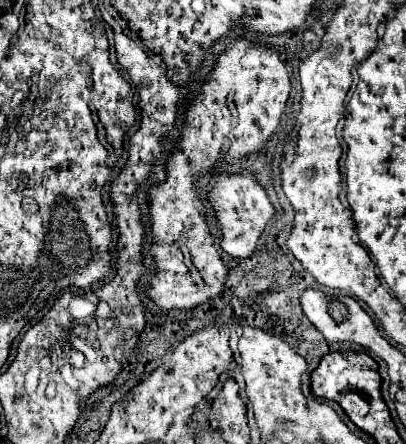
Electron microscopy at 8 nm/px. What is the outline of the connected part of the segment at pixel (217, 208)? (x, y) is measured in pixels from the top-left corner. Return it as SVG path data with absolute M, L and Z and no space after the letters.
M249 171L219 175L219 179L209 189L209 201L213 207L215 221L221 229L221 241L219 241L221 249L237 259L251 257L251 253L255 251L257 239L263 233L267 221L275 215L275 209L265 189L259 185L259 181Z

